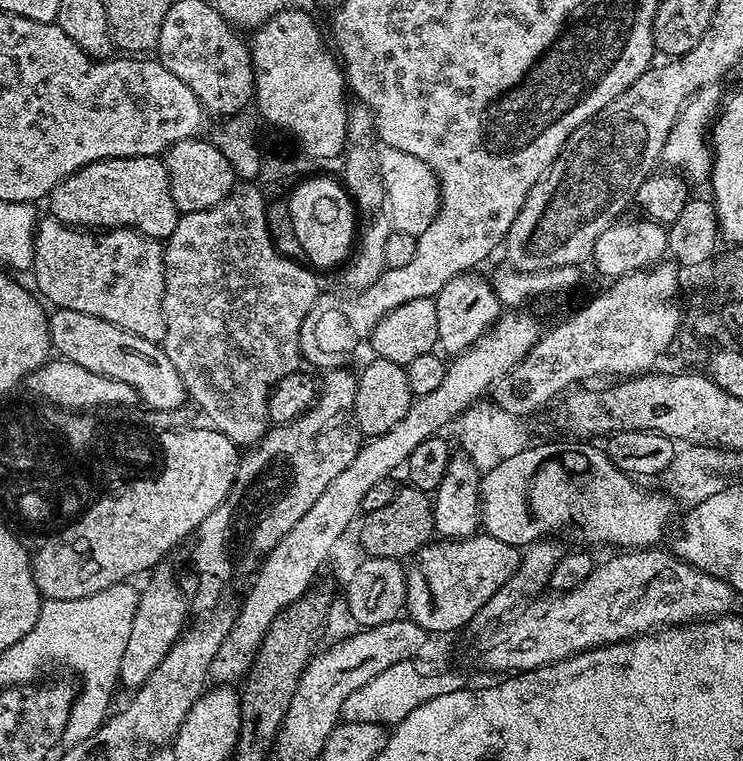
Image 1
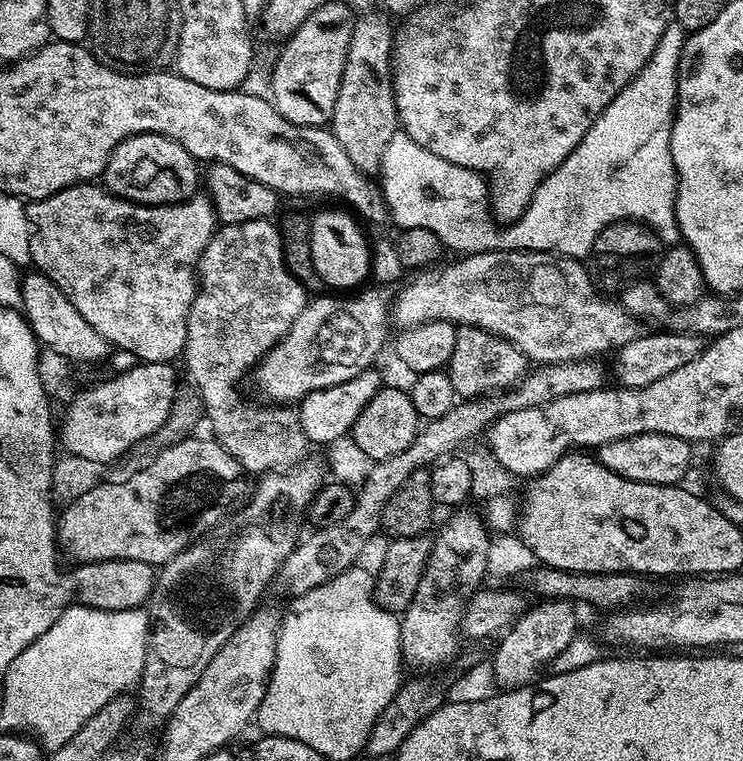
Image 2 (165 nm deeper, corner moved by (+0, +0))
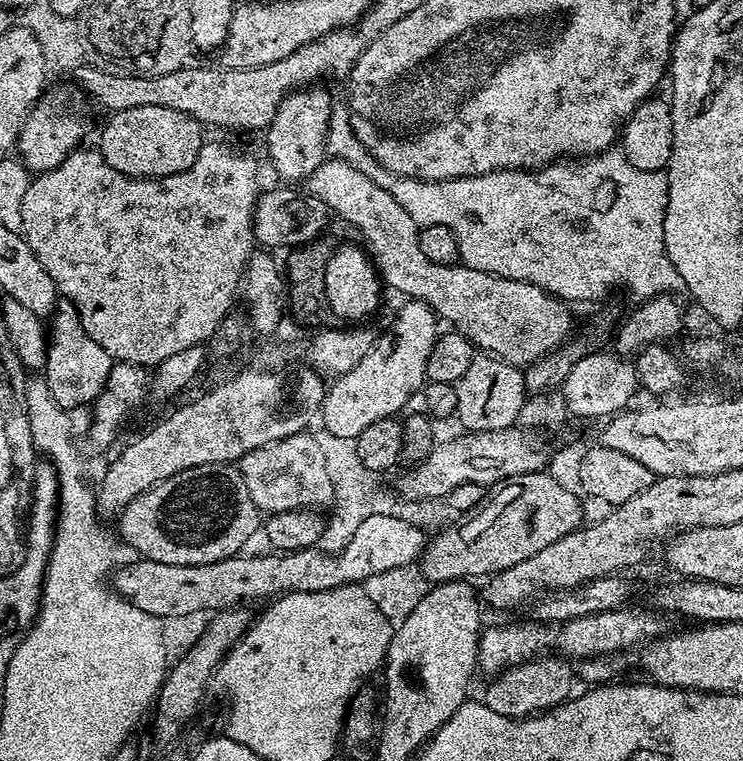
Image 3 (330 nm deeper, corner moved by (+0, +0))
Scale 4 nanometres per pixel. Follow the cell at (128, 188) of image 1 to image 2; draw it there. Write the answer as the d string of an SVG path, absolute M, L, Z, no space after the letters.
M134 134L126 138L112 153L108 164L104 168L102 177L103 187L116 196L127 200L133 200L136 204L181 204L183 200L189 200L197 195L202 184L202 172L199 172L198 161L174 138L166 138L162 134Z

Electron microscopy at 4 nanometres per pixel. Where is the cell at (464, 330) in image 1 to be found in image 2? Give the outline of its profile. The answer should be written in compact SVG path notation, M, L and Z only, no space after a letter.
M457 327L454 354L447 366L450 382L454 382L457 397L475 400L481 396L494 396L516 387L529 371L530 361L509 340L490 334L481 328Z

